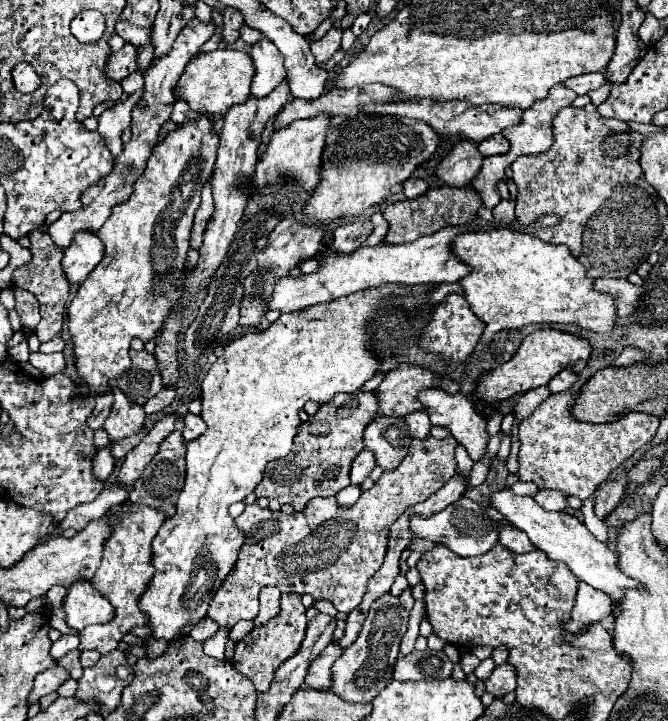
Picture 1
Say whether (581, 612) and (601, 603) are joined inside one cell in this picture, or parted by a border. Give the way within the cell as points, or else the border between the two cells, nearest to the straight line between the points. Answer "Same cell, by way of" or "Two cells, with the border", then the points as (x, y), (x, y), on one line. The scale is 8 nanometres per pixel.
Same cell, by way of (590, 604)

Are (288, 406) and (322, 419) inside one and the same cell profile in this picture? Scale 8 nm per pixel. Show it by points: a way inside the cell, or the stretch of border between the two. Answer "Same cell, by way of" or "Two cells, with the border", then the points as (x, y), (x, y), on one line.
Two cells, with the border (261, 481), (267, 464), (270, 461), (287, 456), (292, 450), (292, 445), (297, 435), (297, 426), (302, 422)

